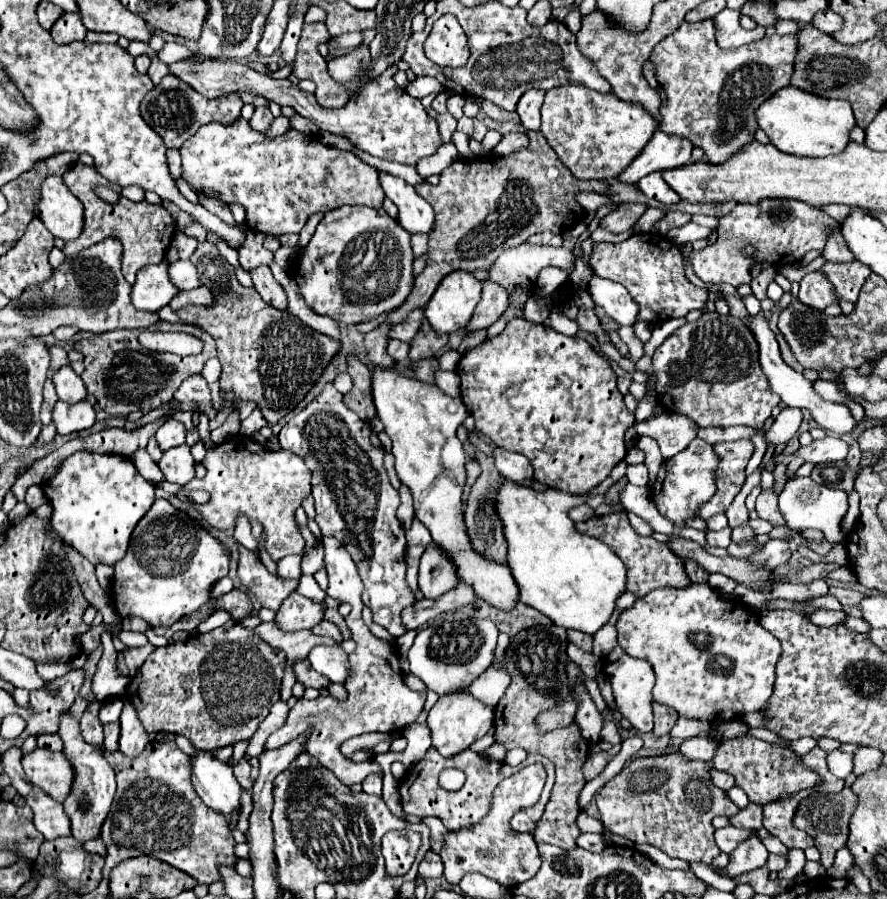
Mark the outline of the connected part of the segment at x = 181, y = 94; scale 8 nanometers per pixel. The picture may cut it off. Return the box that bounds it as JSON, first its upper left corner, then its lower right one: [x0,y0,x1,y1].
[140,75,242,149]

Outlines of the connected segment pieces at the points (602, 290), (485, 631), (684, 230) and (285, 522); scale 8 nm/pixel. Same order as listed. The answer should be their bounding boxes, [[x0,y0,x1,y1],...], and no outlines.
[[588,277,638,325],[408,615,498,695],[668,221,714,245],[184,437,310,561]]

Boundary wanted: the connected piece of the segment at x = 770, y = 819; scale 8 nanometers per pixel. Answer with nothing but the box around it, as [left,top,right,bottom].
[764,789,816,850]

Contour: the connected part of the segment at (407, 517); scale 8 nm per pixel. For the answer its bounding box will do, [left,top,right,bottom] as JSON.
[398,487,414,529]

